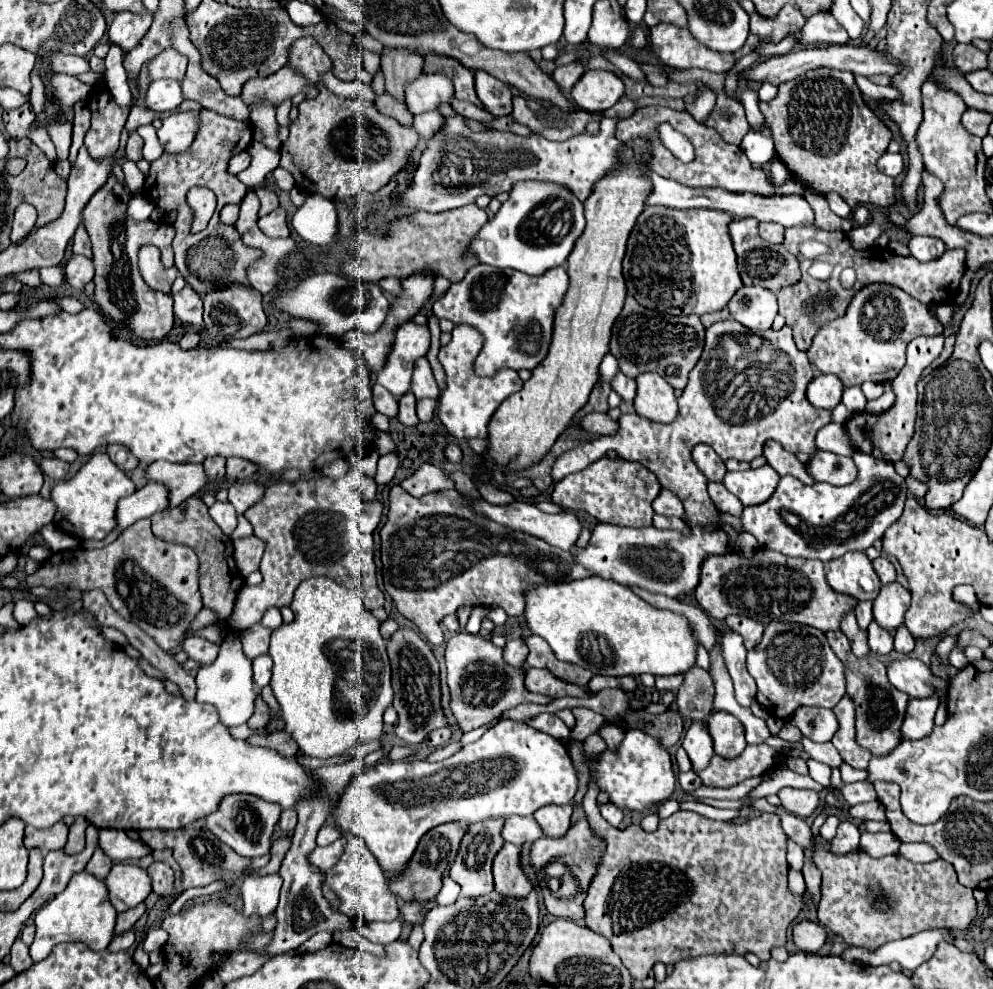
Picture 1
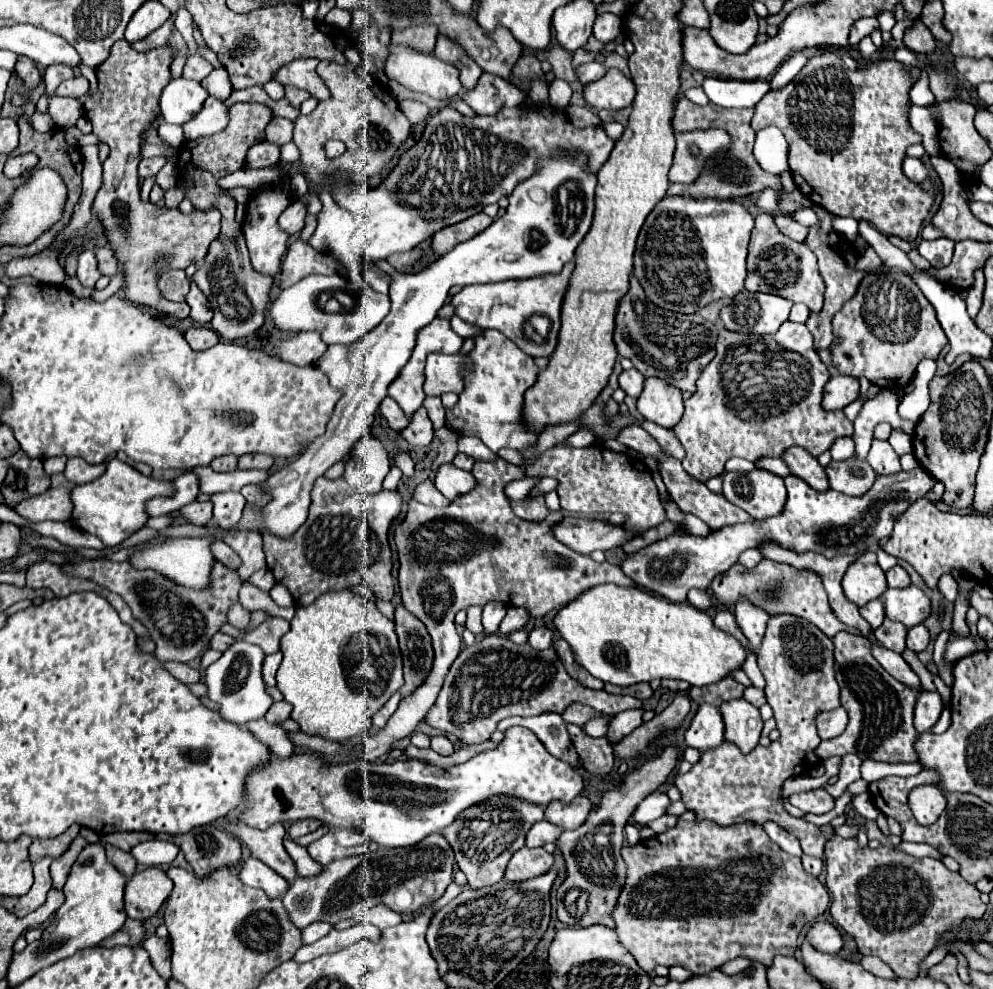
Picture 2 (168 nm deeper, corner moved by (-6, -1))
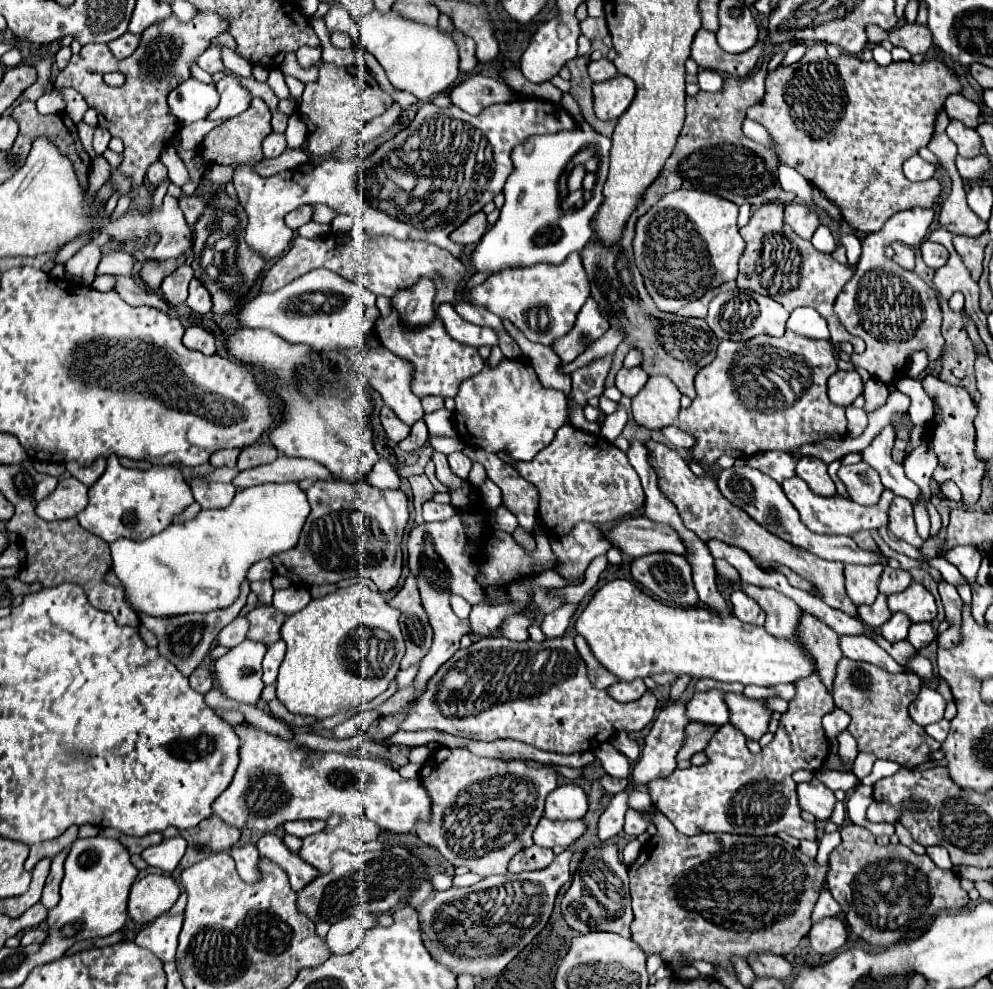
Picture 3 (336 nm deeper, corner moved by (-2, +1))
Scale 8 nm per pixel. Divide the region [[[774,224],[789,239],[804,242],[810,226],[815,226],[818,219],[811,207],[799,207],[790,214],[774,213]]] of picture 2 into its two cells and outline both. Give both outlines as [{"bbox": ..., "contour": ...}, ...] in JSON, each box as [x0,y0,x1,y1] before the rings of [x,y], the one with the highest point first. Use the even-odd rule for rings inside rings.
[{"bbox":[789,207,818,228],"contour":[[[811,207],[796,208],[794,212],[789,214],[789,218],[792,218],[793,221],[797,221],[798,224],[809,228],[810,226],[815,226],[818,222],[817,215]]]},{"bbox":[774,213,809,242],"contour":[[[774,213],[774,224],[789,239],[792,239],[797,242],[804,242],[804,238],[808,234],[809,227],[798,224],[797,221],[793,221],[792,218],[789,218],[789,214],[779,214]]]}]

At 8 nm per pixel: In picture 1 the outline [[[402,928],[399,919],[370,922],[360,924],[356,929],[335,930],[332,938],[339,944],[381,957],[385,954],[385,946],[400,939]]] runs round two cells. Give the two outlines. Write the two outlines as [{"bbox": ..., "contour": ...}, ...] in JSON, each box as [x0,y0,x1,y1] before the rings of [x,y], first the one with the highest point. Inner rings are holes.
[{"bbox":[357,919,402,947],"contour":[[[399,919],[391,922],[377,921],[363,923],[357,926],[358,932],[360,932],[366,940],[374,944],[382,945],[382,947],[391,944],[391,942],[395,940],[399,940],[402,928]]]},{"bbox":[332,929,385,956],"contour":[[[358,929],[335,930],[332,935],[333,941],[345,946],[366,951],[376,956],[384,956],[385,947],[370,942],[358,932]]]}]

